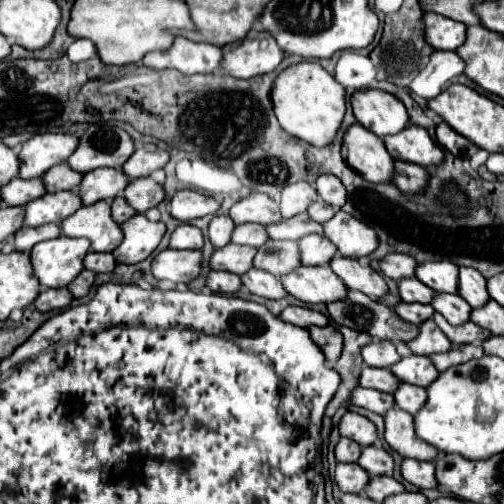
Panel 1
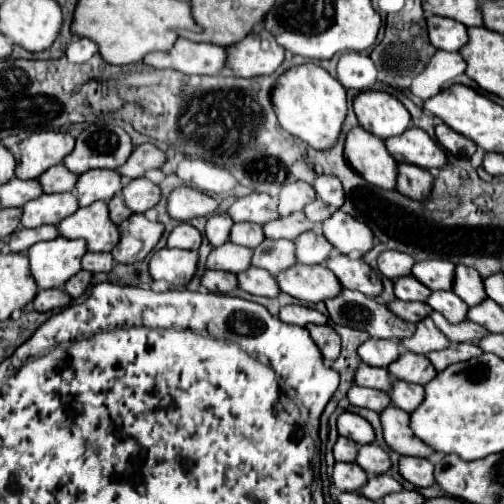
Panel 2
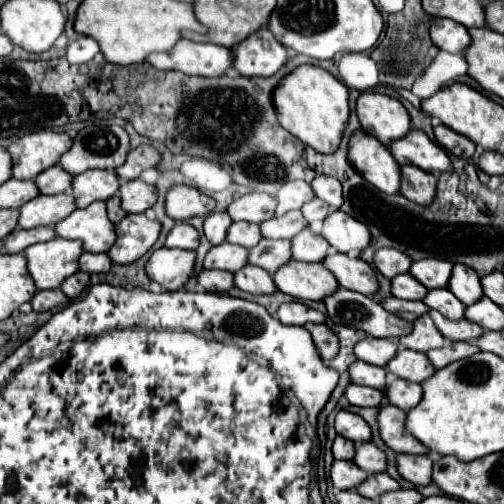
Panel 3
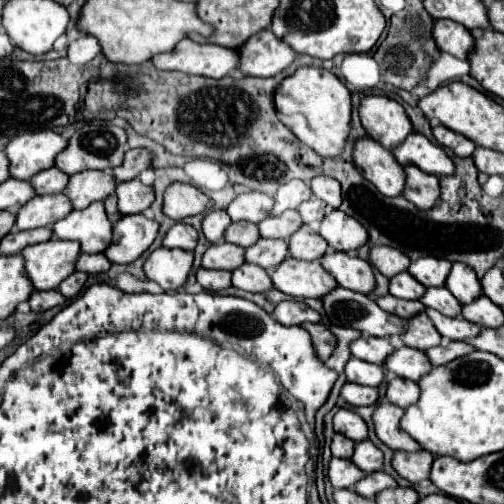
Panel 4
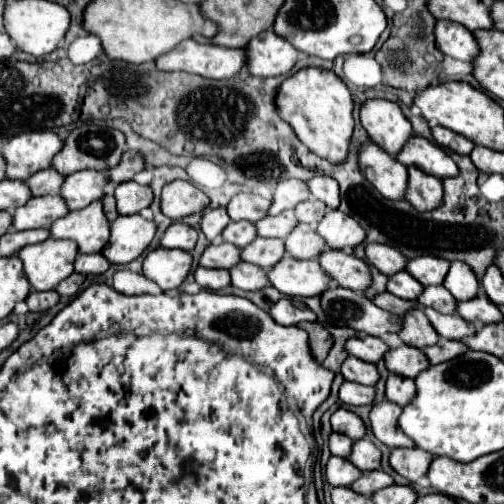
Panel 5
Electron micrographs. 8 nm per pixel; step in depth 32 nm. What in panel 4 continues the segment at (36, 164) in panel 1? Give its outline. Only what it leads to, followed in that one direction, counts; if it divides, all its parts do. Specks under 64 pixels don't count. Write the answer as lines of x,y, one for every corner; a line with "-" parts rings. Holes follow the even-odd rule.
52,130
26,132
16,136
4,152
10,158
10,176
30,180
38,172
54,166
56,156
68,146
68,138

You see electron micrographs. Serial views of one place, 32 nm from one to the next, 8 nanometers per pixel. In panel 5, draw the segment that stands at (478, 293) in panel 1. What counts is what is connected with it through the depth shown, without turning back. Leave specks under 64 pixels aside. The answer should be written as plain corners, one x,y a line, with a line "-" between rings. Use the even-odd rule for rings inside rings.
452,262
450,272
448,272
446,280
444,280
444,286
460,302
472,300
480,290
480,284
478,284
472,268
468,264
464,264
464,262

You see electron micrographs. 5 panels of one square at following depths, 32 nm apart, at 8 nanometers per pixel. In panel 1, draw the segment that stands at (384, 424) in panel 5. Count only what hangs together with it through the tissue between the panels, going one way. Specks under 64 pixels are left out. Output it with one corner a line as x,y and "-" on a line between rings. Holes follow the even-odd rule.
392,408
388,410
388,414
384,416
386,420
386,442
388,446
398,452
402,458
414,458
414,460
434,460
440,450
432,448
428,442
420,440
414,432
414,416
400,410
400,408

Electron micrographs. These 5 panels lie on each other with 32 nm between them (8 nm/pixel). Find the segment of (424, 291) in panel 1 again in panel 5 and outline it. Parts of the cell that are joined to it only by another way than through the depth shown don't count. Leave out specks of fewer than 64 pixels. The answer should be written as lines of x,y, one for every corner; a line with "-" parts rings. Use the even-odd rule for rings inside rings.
406,270
398,272
396,276
390,276
388,280
388,292
404,300
418,300
422,290
424,286
418,280
414,280

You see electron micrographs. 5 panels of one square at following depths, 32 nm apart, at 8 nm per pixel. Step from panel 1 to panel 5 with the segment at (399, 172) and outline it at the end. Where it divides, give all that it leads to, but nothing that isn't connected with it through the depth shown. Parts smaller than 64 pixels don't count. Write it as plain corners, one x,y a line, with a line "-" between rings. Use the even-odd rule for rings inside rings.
408,168
408,190
406,200
414,204
416,210
428,212
442,204
442,184
440,178
422,172
420,168

